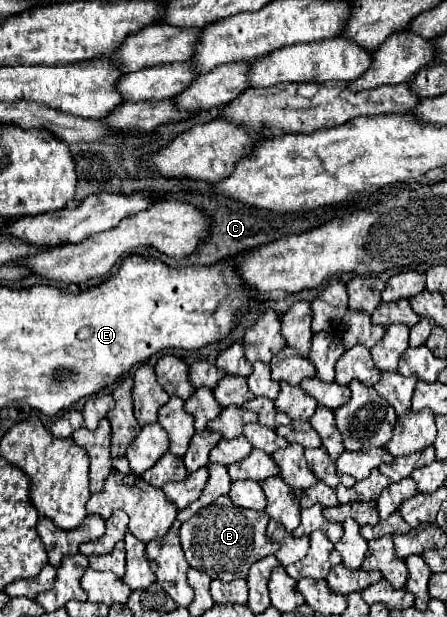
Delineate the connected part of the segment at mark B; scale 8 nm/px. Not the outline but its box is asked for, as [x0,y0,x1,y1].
[181,495,275,581]

